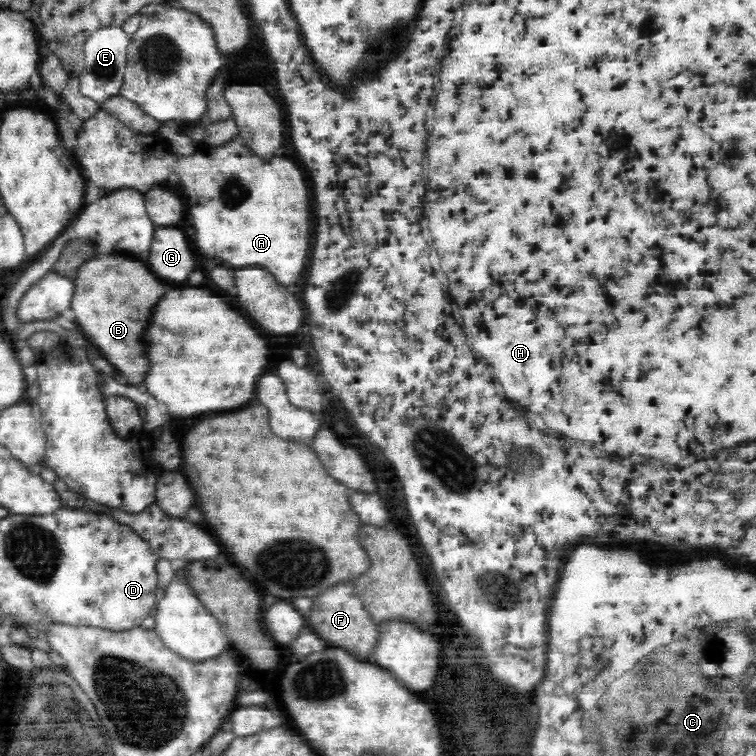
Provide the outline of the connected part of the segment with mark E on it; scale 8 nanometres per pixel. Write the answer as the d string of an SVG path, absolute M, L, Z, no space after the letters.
M122 26L100 27L88 35L83 44L83 55L85 58L84 72L79 74L79 90L97 103L119 94L120 84L124 71L126 70L127 48L131 35L127 34Z

